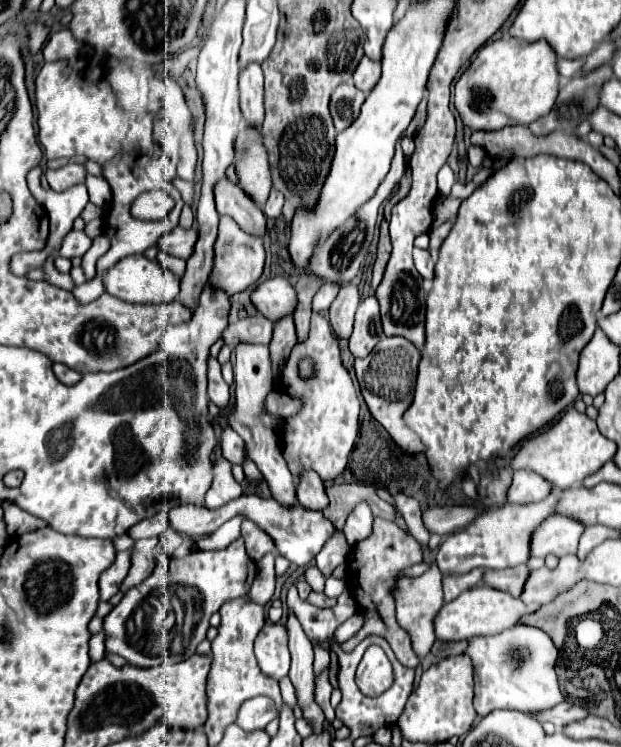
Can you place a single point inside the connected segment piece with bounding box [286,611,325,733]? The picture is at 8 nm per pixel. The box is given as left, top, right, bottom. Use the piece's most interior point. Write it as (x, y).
(301, 673)

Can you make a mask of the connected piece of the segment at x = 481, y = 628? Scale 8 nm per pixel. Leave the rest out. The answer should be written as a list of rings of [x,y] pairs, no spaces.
[[[477,585],[473,589],[467,589],[457,599],[445,603],[439,609],[439,613],[435,615],[435,621],[433,621],[435,635],[441,641],[461,641],[461,639],[471,639],[477,635],[483,635],[483,637],[497,635],[497,633],[513,627],[521,619],[521,615],[537,611],[537,607],[539,605],[525,605],[517,597],[513,597],[509,593],[501,593],[499,589],[489,589],[487,585]]]

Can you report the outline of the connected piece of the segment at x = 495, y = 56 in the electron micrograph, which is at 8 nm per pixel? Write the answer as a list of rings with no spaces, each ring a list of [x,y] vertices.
[[[505,37],[483,45],[455,83],[455,109],[471,131],[497,131],[507,125],[529,125],[553,107],[559,93],[557,57],[545,41],[519,45]]]

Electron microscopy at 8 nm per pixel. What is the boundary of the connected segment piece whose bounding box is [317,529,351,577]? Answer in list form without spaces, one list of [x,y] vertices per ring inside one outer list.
[[[337,529],[337,531],[331,535],[331,539],[325,543],[325,547],[317,553],[317,567],[319,567],[319,571],[321,571],[325,577],[329,577],[337,565],[345,563],[345,557],[347,557],[349,549],[351,549],[351,547],[349,547],[343,531]]]

